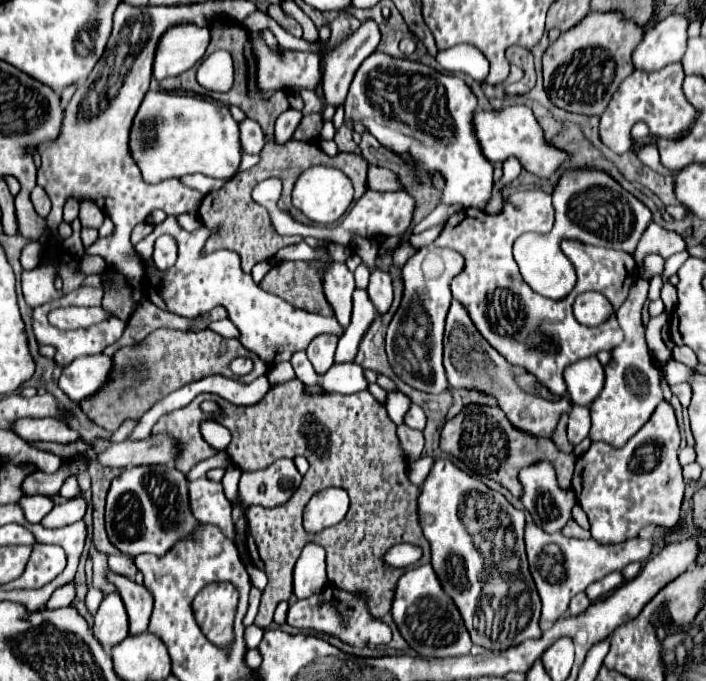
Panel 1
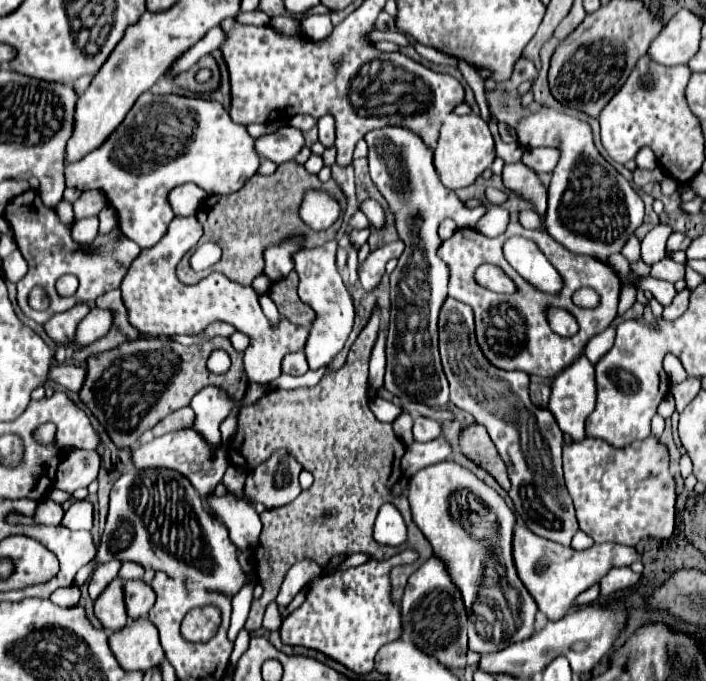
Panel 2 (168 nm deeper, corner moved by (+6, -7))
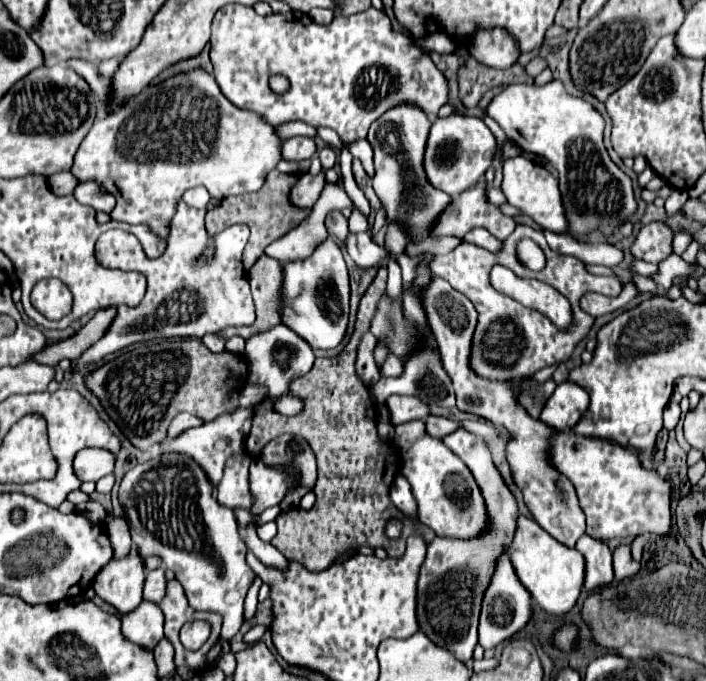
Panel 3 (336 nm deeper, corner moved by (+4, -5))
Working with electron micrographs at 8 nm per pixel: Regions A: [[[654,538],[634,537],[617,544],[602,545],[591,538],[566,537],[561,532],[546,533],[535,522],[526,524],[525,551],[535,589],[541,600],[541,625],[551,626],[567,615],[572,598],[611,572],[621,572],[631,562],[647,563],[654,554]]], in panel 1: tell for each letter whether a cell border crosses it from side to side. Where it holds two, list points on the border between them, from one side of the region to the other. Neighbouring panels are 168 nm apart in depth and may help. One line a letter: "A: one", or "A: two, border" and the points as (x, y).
A: one

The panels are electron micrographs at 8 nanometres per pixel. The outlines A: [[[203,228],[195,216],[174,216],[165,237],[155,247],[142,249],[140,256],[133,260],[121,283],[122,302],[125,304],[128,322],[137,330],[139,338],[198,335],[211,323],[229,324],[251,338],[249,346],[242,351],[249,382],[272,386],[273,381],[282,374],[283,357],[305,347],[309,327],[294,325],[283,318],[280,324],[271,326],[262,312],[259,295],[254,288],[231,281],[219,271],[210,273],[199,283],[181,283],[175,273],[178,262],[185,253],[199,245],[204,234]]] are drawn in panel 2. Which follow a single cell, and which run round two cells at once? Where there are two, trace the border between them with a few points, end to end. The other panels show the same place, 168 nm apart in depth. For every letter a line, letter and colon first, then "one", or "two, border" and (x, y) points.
A: one

